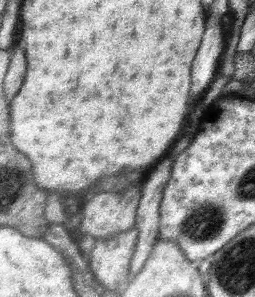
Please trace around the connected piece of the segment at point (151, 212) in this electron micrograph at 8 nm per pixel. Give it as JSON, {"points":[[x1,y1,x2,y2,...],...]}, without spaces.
{"points":[[174,158,163,159,142,183,142,196,136,211,135,226,139,230,135,251,130,263,130,277,135,277,159,239,159,206]]}

